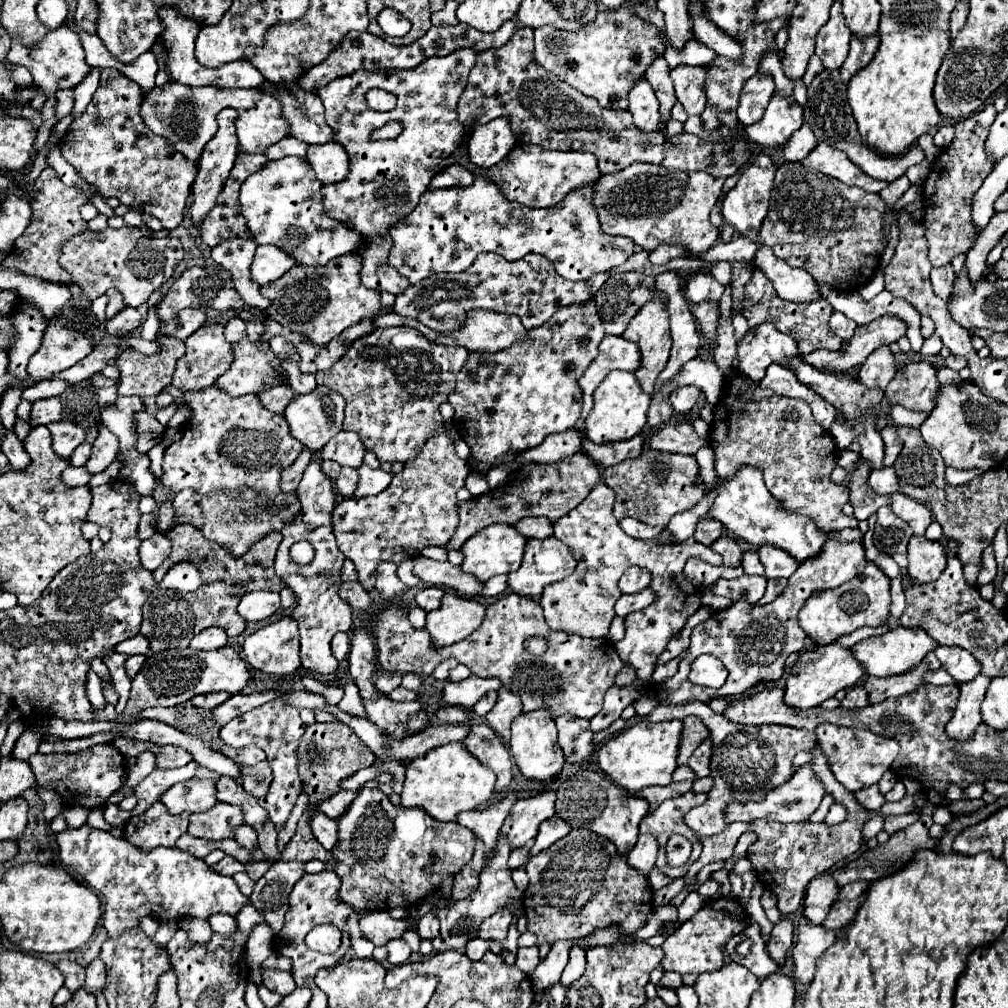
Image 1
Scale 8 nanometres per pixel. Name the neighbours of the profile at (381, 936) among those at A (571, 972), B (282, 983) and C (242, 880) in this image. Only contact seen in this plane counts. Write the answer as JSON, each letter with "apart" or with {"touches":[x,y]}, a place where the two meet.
{"A":"apart","B":"apart","C":"apart"}

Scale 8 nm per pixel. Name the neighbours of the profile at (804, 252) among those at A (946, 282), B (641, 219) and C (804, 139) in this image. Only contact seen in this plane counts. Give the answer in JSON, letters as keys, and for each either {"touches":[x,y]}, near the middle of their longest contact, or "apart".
{"A":"apart","B":{"touches":[709,248]},"C":{"touches":[791,161]}}

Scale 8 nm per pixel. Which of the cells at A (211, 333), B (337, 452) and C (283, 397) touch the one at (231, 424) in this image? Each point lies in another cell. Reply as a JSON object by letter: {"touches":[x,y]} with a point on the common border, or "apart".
{"A":{"touches":[199,390]},"B":"apart","C":{"touches":[267,408]}}

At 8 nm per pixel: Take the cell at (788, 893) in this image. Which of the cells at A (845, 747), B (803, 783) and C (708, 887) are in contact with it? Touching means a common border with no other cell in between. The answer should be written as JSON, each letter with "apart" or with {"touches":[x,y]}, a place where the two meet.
{"A":{"touches":[832,772]},"B":{"touches":[778,821]},"C":"apart"}

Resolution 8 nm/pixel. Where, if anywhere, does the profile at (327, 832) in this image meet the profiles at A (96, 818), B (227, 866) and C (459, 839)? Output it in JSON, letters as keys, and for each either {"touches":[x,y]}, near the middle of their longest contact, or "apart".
{"A":"apart","B":"apart","C":{"touches":[338,836]}}

